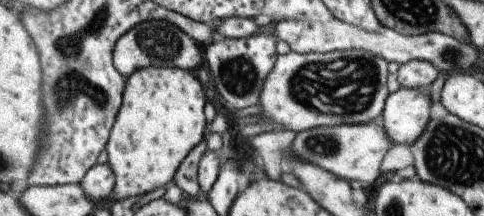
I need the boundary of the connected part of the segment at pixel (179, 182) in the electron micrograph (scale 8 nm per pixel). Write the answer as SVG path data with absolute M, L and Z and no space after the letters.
M202 138L201 142L187 154L185 160L179 164L179 168L175 171L172 184L181 188L185 196L195 196L200 191L197 180L198 168L206 150L206 141Z

